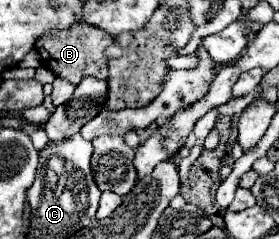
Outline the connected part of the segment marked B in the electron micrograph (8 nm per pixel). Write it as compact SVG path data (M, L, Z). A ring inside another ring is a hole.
M80 20L80 24L72 24L72 28L48 32L48 36L36 40L34 48L46 68L50 68L56 76L66 78L74 86L78 86L84 76L108 80L108 58L104 56L104 52L112 42L114 38L108 36L108 32L104 32L102 28L92 28L92 24L84 24L84 20Z

